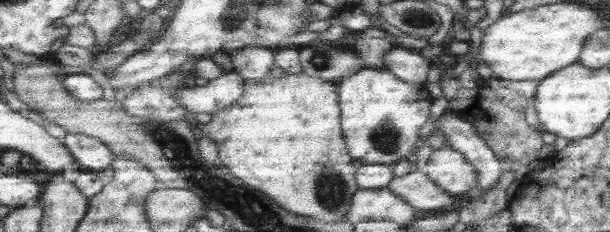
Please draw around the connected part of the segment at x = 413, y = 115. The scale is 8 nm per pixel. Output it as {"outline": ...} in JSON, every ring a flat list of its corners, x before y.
{"outline":[[364,68,339,84,343,108,343,131,346,134,348,150,352,158,366,164,392,165,409,156,414,144,420,139,420,128,430,116,434,98,424,86,408,84,399,80,387,70]]}

